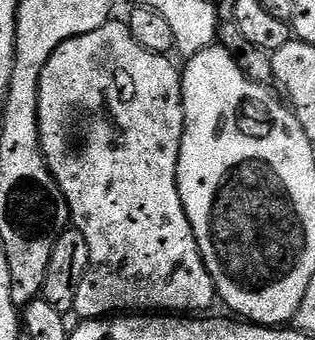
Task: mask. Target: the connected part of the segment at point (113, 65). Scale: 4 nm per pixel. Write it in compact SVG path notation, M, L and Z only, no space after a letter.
M118 19L106 21L96 31L88 31L88 35L76 35L56 51L52 51L52 59L44 65L40 77L40 139L42 153L50 173L56 179L60 191L65 195L70 208L70 220L73 228L84 235L84 243L88 243L88 271L76 291L76 299L72 310L78 319L106 319L111 315L130 315L135 311L169 311L174 315L198 315L201 309L210 309L216 305L214 280L208 275L208 267L204 263L202 253L198 250L196 235L192 231L192 223L186 214L184 203L178 190L178 156L180 143L184 135L184 111L182 110L182 75L179 66L170 62L169 56L152 51L144 51L136 39L132 39L129 24L118 22Z

